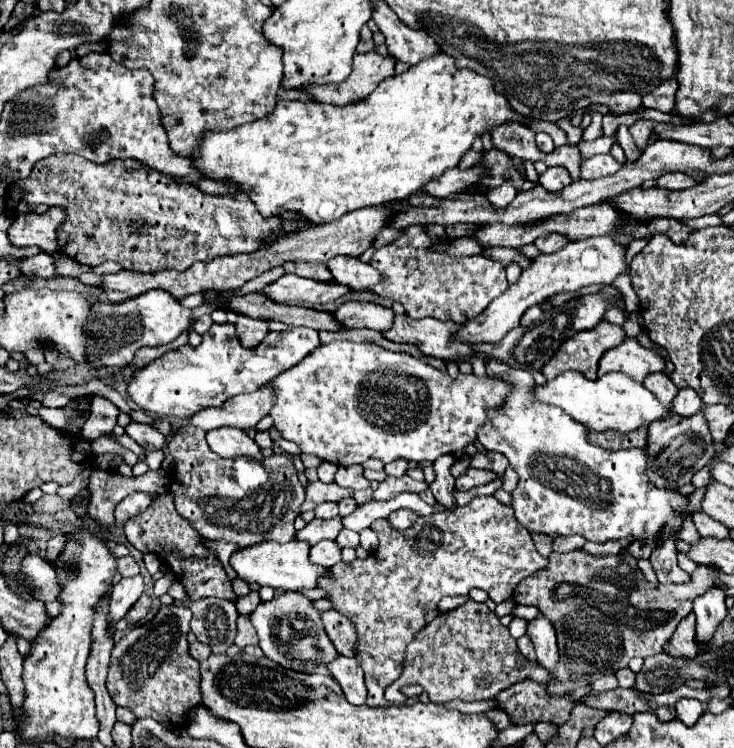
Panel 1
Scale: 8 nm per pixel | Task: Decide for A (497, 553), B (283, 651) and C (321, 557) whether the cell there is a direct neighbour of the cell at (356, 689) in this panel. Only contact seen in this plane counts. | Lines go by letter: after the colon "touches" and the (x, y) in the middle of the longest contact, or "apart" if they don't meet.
A: touches (365, 677)
B: touches (327, 663)
C: apart

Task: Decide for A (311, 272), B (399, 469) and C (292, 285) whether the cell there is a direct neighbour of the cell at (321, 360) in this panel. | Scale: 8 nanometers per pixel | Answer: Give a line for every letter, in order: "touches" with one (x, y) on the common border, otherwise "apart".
A: apart
B: touches (396, 460)
C: apart

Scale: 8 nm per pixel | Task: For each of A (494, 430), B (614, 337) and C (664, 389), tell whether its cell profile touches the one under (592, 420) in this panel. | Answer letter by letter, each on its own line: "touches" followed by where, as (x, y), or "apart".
A: touches (559, 408)
B: touches (574, 370)
C: touches (655, 396)

